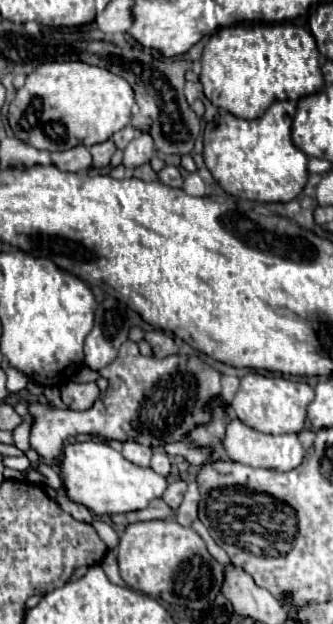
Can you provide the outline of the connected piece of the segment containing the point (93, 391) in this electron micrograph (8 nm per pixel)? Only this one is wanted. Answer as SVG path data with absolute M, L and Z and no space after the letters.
M69 381L67 385L61 387L61 399L65 405L69 405L75 411L83 411L95 403L99 397L99 387L97 383L75 383Z

